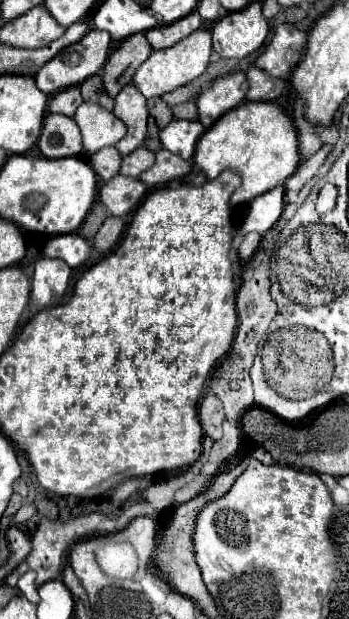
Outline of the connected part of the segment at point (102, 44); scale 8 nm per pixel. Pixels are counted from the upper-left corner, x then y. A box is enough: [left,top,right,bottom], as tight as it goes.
[34,28,110,96]

